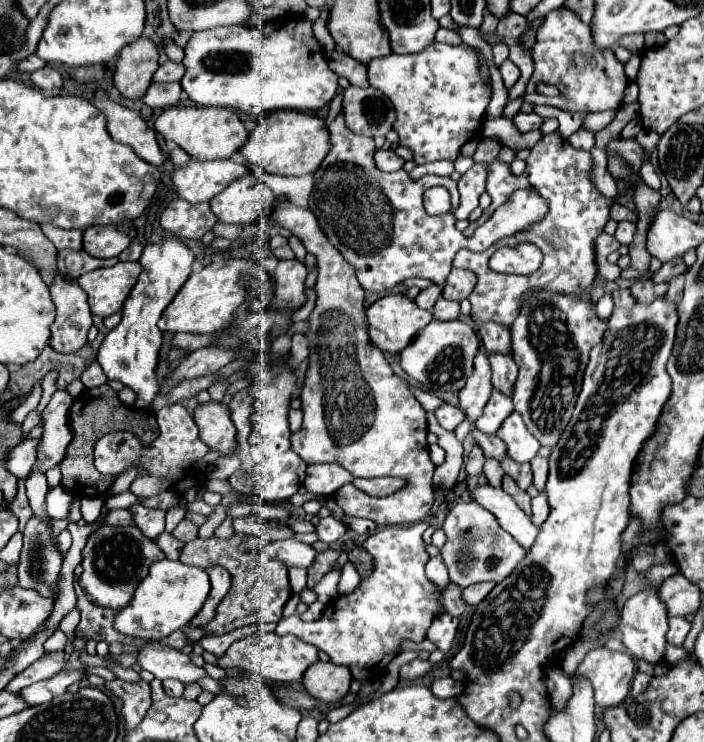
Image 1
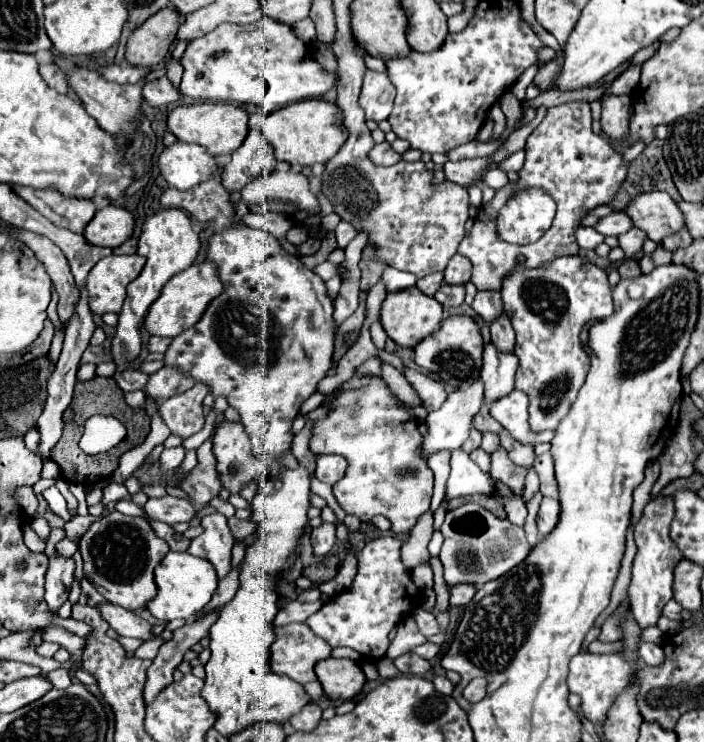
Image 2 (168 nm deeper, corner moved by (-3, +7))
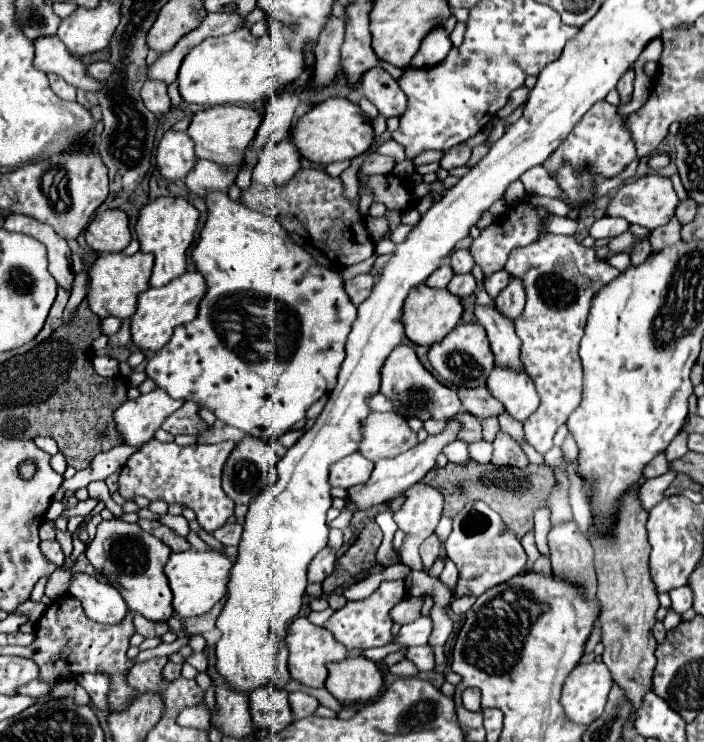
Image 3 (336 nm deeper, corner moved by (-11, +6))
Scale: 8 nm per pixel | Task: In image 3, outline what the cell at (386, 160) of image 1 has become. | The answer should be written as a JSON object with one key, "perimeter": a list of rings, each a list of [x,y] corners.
{"perimeter":[[[371,152],[367,154],[365,162],[361,164],[359,172],[365,174],[365,176],[373,176],[373,174],[389,174],[393,170],[395,162],[389,158],[389,156],[381,156],[377,152]]]}

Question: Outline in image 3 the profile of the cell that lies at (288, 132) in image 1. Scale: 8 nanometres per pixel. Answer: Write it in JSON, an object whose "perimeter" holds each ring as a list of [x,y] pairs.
{"perimeter":[[[329,98],[321,104],[315,104],[299,124],[295,124],[295,146],[299,148],[301,156],[305,156],[313,164],[331,164],[353,160],[367,152],[373,144],[373,126],[369,116],[347,98]]]}

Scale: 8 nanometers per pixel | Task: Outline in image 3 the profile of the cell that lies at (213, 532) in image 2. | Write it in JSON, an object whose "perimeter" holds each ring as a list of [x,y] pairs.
{"perimeter":[[[149,440],[143,448],[129,456],[123,470],[119,472],[119,494],[125,500],[133,500],[135,496],[145,496],[147,500],[163,500],[167,504],[181,504],[183,508],[191,508],[197,514],[197,520],[203,530],[209,534],[221,528],[227,518],[233,514],[235,502],[221,488],[221,472],[223,464],[235,448],[233,440],[219,444],[195,444],[195,446],[177,446],[175,442],[163,444],[159,440]]]}

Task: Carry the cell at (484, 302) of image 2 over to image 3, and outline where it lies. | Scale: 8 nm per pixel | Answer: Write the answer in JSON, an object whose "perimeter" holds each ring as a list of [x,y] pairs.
{"perimeter":[[[499,270],[499,272],[493,272],[491,276],[487,276],[487,278],[485,278],[485,290],[487,290],[487,294],[489,294],[491,298],[495,298],[495,296],[503,290],[503,286],[507,284],[509,278],[511,278],[511,276],[509,276],[505,270]]]}

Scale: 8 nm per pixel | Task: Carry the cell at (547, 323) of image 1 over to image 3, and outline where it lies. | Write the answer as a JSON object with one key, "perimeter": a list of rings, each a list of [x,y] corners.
{"perimeter":[[[541,234],[535,242],[523,248],[515,248],[505,264],[505,270],[511,270],[511,276],[523,276],[525,290],[527,290],[527,304],[523,314],[517,316],[515,328],[517,336],[521,338],[521,364],[535,382],[539,394],[539,408],[525,420],[523,430],[527,442],[539,452],[545,454],[553,446],[553,434],[559,426],[567,422],[567,416],[579,406],[581,402],[581,384],[583,384],[583,368],[579,360],[579,340],[583,336],[585,320],[589,314],[591,298],[599,288],[603,288],[609,280],[619,276],[619,270],[613,268],[607,260],[599,260],[593,248],[581,246],[571,236],[555,236],[555,234]]]}

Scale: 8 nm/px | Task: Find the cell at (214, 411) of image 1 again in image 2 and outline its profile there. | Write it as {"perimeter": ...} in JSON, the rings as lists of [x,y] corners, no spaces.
{"perimeter":[[[235,421],[215,423],[213,429],[213,453],[217,457],[217,469],[223,487],[237,493],[241,485],[251,479],[269,477],[267,465],[251,455],[249,435],[245,427]]]}

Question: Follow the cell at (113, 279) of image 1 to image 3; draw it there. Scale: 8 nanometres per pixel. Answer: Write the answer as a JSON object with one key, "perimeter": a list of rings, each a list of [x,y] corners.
{"perimeter":[[[137,252],[133,256],[125,254],[103,254],[99,260],[93,262],[89,268],[89,292],[87,302],[93,314],[99,318],[115,316],[115,318],[131,318],[131,312],[135,310],[135,296],[149,288],[149,276],[153,268],[153,254]]]}

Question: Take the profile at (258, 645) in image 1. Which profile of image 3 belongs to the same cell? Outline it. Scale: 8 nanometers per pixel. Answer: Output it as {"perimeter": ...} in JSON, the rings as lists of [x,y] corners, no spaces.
{"perimeter":[[[297,616],[291,622],[291,626],[287,628],[285,644],[287,644],[287,650],[289,650],[291,678],[299,680],[303,686],[309,686],[309,688],[323,688],[325,680],[327,680],[327,664],[345,660],[349,656],[347,648],[341,642],[337,642],[327,628],[311,624],[307,620],[307,616]]]}

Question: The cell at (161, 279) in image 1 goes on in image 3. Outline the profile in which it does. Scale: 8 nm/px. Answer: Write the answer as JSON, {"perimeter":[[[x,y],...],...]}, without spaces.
{"perimeter":[[[159,196],[153,202],[145,204],[139,210],[139,218],[135,224],[137,240],[141,244],[143,252],[155,254],[155,266],[151,274],[151,286],[165,286],[173,278],[181,276],[185,272],[185,252],[189,244],[193,242],[193,234],[197,230],[199,212],[193,204],[189,204],[185,198],[165,198]]]}

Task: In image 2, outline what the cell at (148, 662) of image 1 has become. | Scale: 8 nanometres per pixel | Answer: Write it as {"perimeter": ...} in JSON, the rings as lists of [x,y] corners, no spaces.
{"perimeter":[[[105,603],[99,607],[99,611],[103,613],[103,619],[123,637],[133,637],[133,639],[139,639],[139,641],[149,641],[155,637],[155,633],[151,631],[151,625],[137,617],[135,613],[119,607],[119,605],[113,605],[113,603]]]}

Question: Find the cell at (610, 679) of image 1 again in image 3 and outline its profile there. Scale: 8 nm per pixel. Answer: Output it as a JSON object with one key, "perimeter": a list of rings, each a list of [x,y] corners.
{"perimeter":[[[603,662],[579,664],[565,680],[561,706],[565,716],[575,724],[591,724],[603,714],[613,678]]]}

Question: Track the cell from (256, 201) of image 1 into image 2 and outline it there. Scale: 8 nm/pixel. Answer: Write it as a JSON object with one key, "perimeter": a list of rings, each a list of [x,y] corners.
{"perimeter":[[[259,127],[251,129],[243,145],[231,153],[231,161],[223,167],[221,183],[229,193],[241,191],[247,183],[255,181],[259,175],[275,171],[273,147],[263,141]]]}

